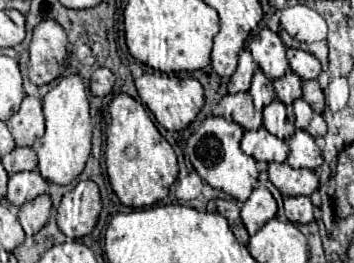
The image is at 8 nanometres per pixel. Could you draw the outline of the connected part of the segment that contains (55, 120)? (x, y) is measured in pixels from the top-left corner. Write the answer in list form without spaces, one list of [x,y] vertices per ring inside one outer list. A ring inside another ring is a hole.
[[[78,74],[64,76],[44,98],[46,132],[33,145],[40,174],[54,184],[70,184],[88,160],[92,147],[92,118],[86,86]]]

